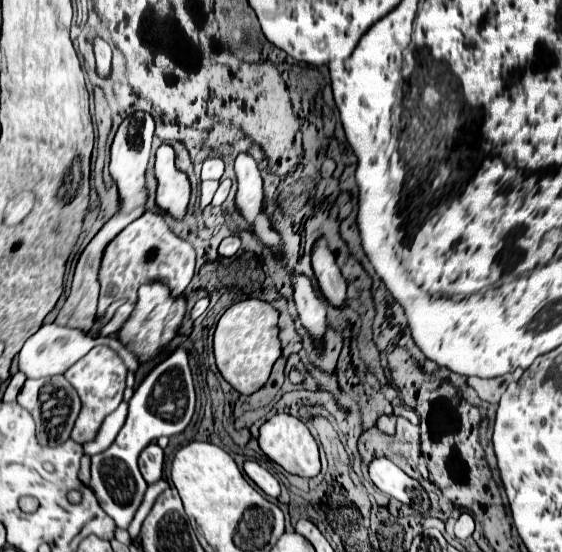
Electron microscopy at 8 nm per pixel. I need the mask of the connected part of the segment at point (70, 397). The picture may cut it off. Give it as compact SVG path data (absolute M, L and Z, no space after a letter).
M54 375L54 377L42 377L42 379L28 379L18 393L18 403L28 409L36 421L36 433L42 443L56 445L62 443L70 437L72 425L80 413L82 401L78 399L78 393L74 387L66 381L64 375Z

